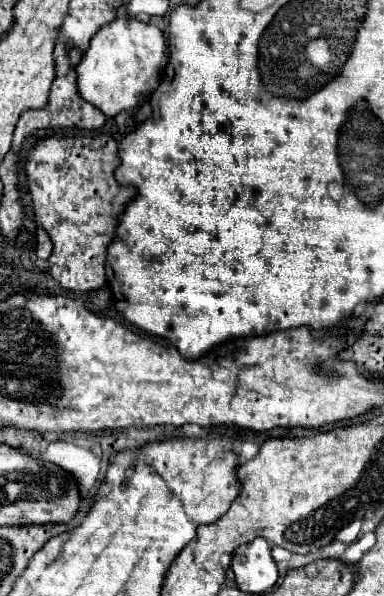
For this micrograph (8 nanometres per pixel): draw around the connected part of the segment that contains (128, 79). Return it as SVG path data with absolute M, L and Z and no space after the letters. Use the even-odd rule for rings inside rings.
M119 16L111 24L105 24L91 38L91 46L75 68L77 88L83 100L97 106L101 112L105 112L105 116L115 116L149 100L159 84L165 66L167 50L163 32L155 24L145 24L129 16Z

